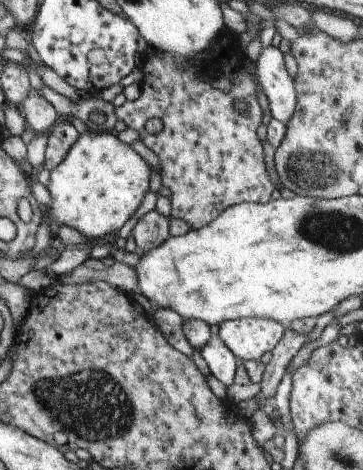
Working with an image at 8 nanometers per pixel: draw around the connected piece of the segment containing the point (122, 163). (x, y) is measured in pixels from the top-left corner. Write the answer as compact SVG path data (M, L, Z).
M88 130L81 133L67 155L61 159L61 163L49 171L49 183L45 187L51 203L45 207L45 213L50 225L53 229L63 225L75 229L88 242L115 233L135 213L135 209L140 207L139 202L149 191L149 168L127 143L121 143L115 135Z

